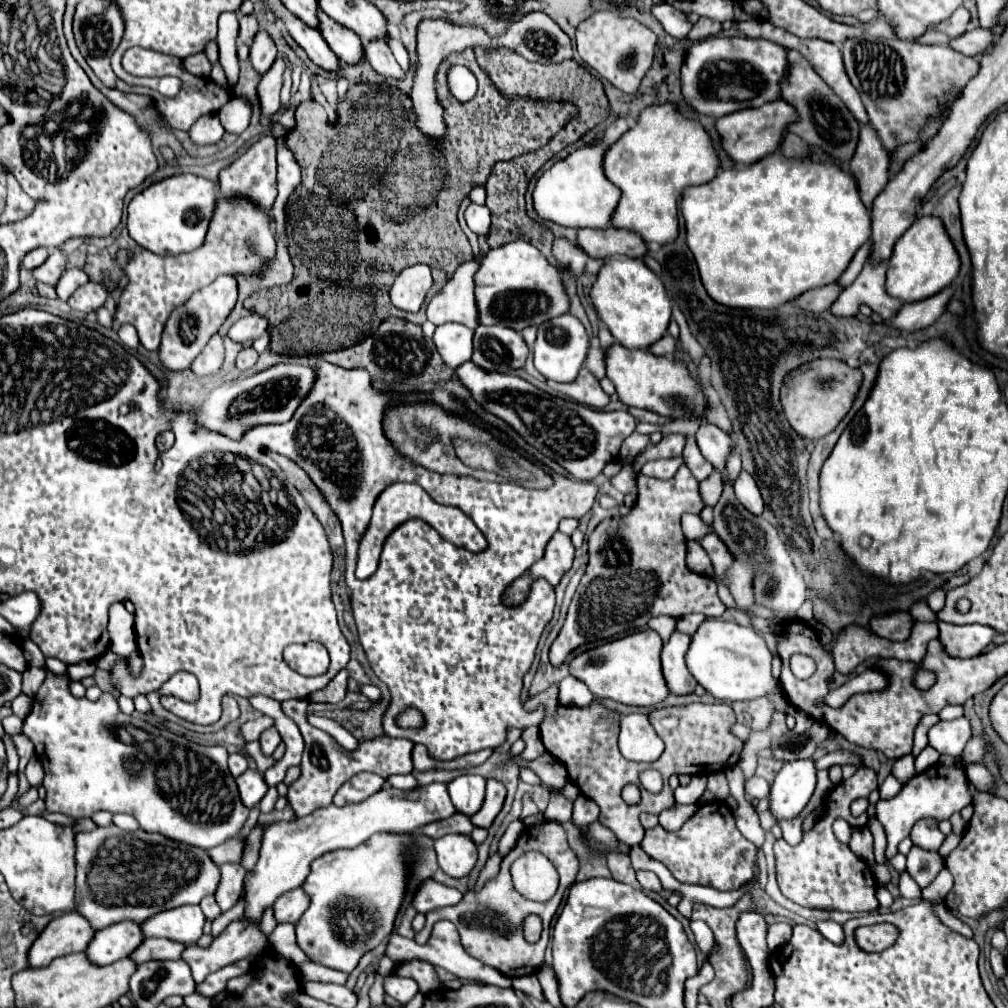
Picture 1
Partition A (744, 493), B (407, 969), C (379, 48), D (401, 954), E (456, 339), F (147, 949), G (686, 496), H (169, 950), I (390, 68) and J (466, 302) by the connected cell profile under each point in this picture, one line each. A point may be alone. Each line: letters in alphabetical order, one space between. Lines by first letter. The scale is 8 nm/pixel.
A
B
C I
D
E
F H
G
J

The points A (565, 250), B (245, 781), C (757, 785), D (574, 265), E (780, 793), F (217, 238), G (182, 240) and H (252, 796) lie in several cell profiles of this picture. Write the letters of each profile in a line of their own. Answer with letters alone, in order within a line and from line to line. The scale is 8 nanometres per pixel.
A D
B H
C
E
F
G

